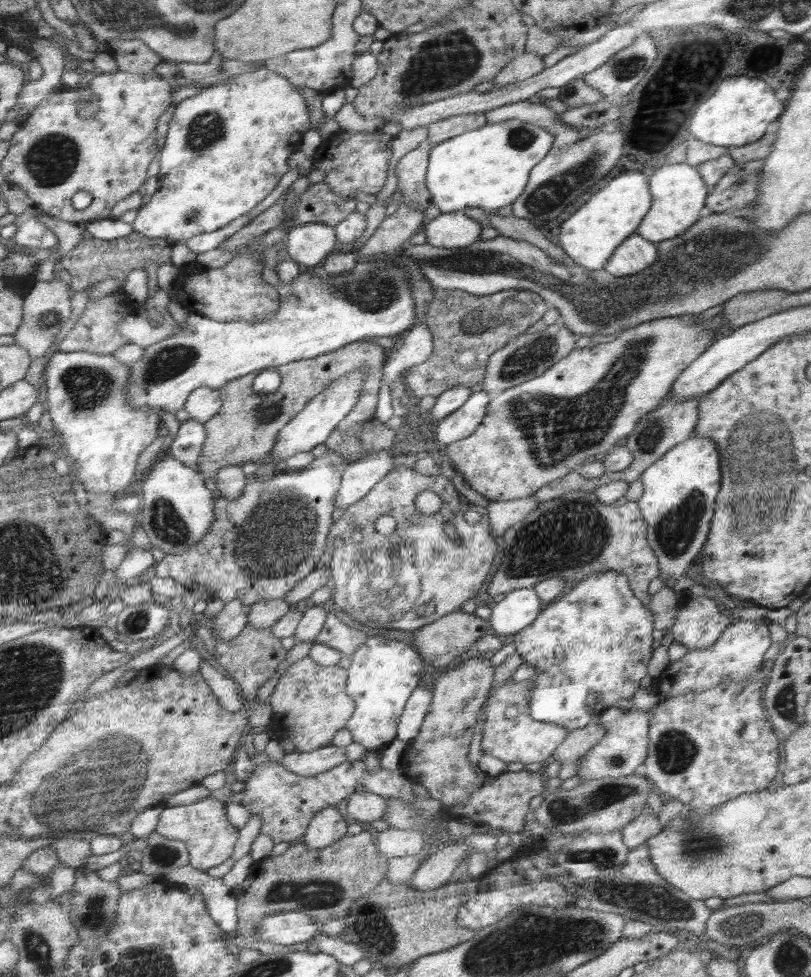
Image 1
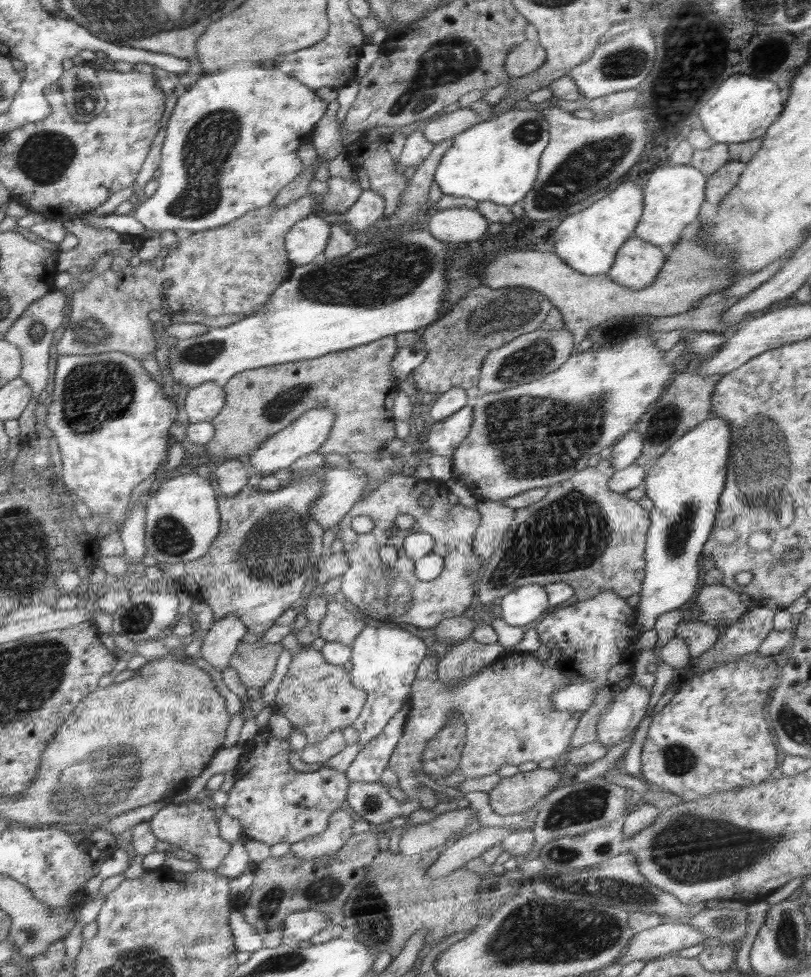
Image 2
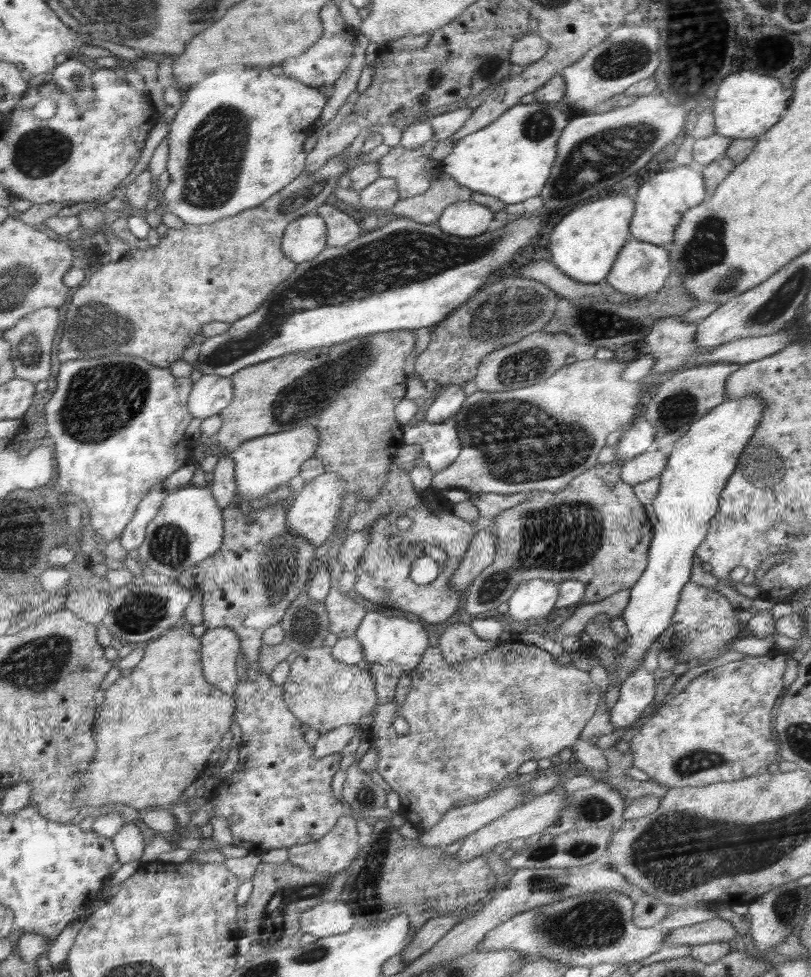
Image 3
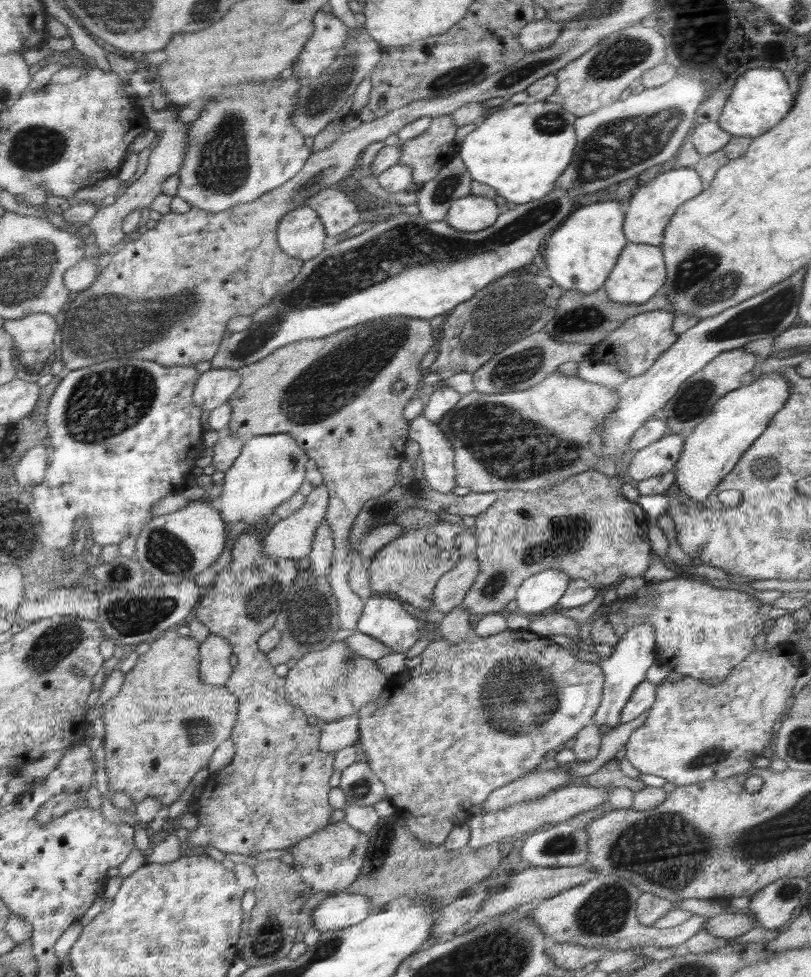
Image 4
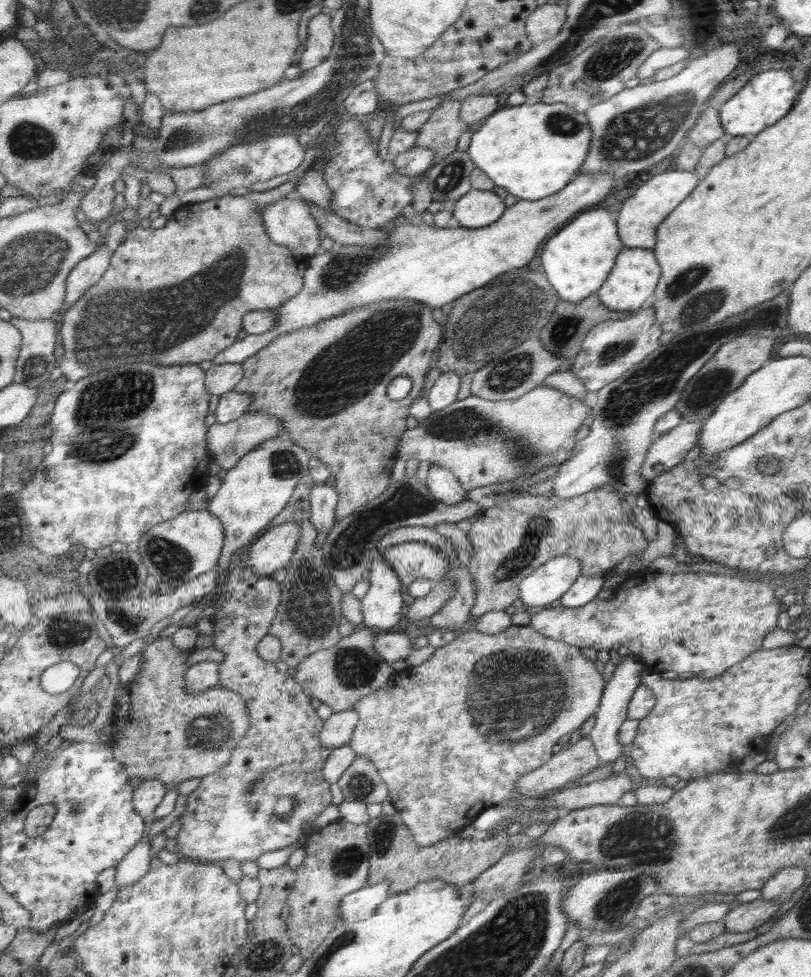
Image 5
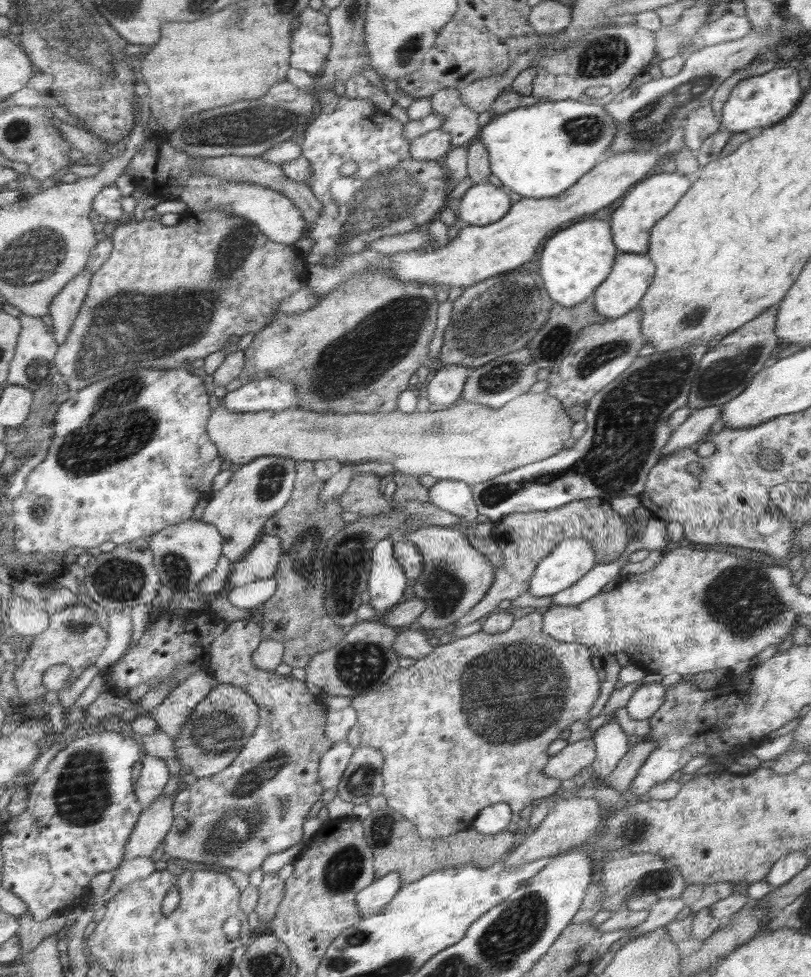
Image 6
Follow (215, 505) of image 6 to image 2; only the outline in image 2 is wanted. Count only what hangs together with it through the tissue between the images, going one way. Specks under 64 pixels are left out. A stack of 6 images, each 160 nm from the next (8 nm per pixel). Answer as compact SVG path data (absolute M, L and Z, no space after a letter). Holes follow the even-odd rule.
M318 407L313 411L306 412L296 422L290 423L288 427L277 432L276 435L272 435L254 452L248 454L251 464L249 470L253 472L252 468L254 468L254 472L265 477L277 470L282 470L282 468L290 468L292 464L297 462L297 459L320 450L323 446L322 442L328 438L328 432L332 430L332 424L334 424L334 412L332 412L332 409Z

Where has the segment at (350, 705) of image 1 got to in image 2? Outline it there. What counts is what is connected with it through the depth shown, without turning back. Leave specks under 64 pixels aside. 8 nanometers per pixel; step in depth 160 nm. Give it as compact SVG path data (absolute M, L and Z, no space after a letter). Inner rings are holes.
M308 647L293 654L288 672L276 692L274 712L286 716L295 730L306 736L307 745L312 745L334 731L352 726L368 698L366 690L354 686L351 674L343 666L329 664L322 652Z

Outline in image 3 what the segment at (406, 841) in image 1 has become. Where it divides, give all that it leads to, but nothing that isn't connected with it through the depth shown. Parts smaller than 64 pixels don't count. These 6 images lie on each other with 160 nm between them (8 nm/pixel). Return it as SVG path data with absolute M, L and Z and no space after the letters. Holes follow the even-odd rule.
M511 783L509 787L505 787L492 796L474 800L474 803L455 806L446 811L446 814L433 827L420 830L417 842L427 849L432 849L433 847L443 849L446 845L472 834L476 829L486 826L486 824L500 818L505 812L512 810L518 804L522 804L524 797L525 794L523 794L521 786L515 786Z

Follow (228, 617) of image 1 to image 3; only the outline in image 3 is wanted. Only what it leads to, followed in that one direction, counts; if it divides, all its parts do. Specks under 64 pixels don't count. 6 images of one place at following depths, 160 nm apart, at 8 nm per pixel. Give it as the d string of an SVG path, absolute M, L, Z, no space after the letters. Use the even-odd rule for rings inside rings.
M230 628L208 629L202 640L202 666L206 681L221 692L234 694L239 680L235 662L240 654L240 642Z

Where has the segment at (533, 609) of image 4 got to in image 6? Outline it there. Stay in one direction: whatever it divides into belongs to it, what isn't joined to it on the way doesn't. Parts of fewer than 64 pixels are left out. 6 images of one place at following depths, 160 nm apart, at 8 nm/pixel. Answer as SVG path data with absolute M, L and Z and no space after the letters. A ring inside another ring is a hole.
M585 538L564 539L538 563L527 592L540 597L552 596L592 570L597 564L595 558L594 548Z

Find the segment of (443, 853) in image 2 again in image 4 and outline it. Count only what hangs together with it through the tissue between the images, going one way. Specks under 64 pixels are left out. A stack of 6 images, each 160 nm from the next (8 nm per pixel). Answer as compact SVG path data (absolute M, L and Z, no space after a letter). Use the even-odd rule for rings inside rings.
M570 784L553 790L537 799L512 804L496 812L473 815L468 822L468 826L471 828L471 835L467 845L472 850L476 850L484 845L503 841L507 837L515 839L524 836L528 832L536 831L544 824L555 825L567 822L571 816L596 808L599 804L608 801L608 791L606 789L613 788L614 786L575 786Z

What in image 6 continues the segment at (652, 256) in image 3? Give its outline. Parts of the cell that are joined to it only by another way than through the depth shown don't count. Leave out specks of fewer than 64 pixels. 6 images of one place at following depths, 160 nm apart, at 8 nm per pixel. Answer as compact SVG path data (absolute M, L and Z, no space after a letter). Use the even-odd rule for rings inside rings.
M617 253L610 275L593 292L591 301L600 315L608 319L620 318L638 308L655 276L654 264L648 254Z

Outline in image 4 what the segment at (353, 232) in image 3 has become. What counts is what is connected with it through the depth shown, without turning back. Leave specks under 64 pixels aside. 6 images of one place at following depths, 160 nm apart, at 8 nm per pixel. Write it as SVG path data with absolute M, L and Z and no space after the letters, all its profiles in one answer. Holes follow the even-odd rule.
M339 187L318 192L307 207L320 214L325 231L332 237L340 238L341 234L348 232L362 220L357 206Z

